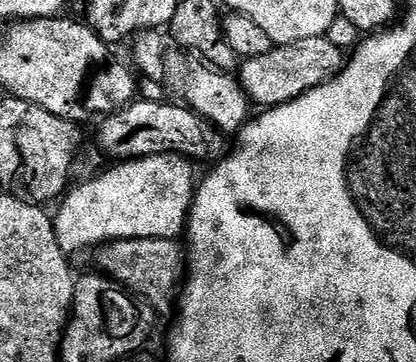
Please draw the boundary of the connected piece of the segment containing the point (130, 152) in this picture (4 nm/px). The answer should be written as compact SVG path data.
M140 99L133 101L130 106L123 107L120 111L115 111L113 115L103 116L101 123L104 124L96 135L101 149L106 154L113 155L113 160L116 161L144 159L147 155L173 153L183 155L189 161L197 161L196 159L206 158L211 151L223 152L225 136L214 133L213 128L191 107L177 103L172 101L151 103Z

